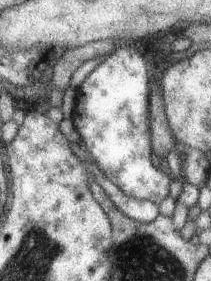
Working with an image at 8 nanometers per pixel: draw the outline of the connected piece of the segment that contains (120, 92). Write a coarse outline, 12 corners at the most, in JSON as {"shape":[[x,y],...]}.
{"shape":[[120,47],[74,90],[72,124],[128,197],[158,204],[149,78]]}

